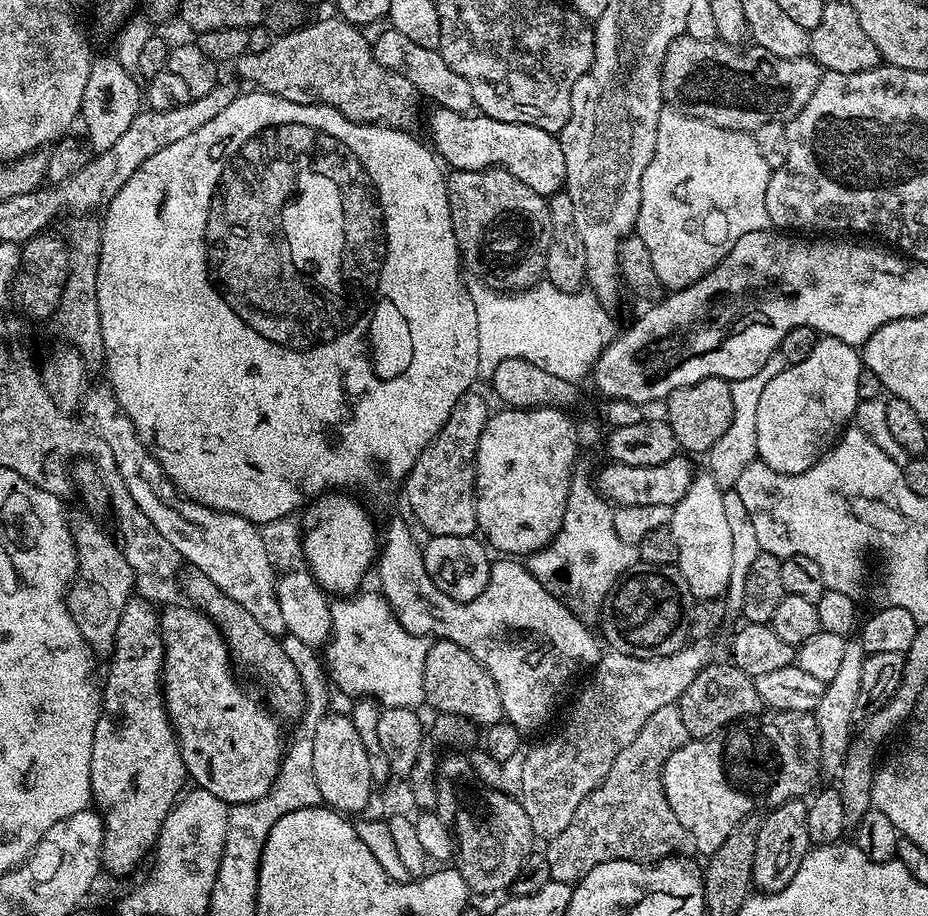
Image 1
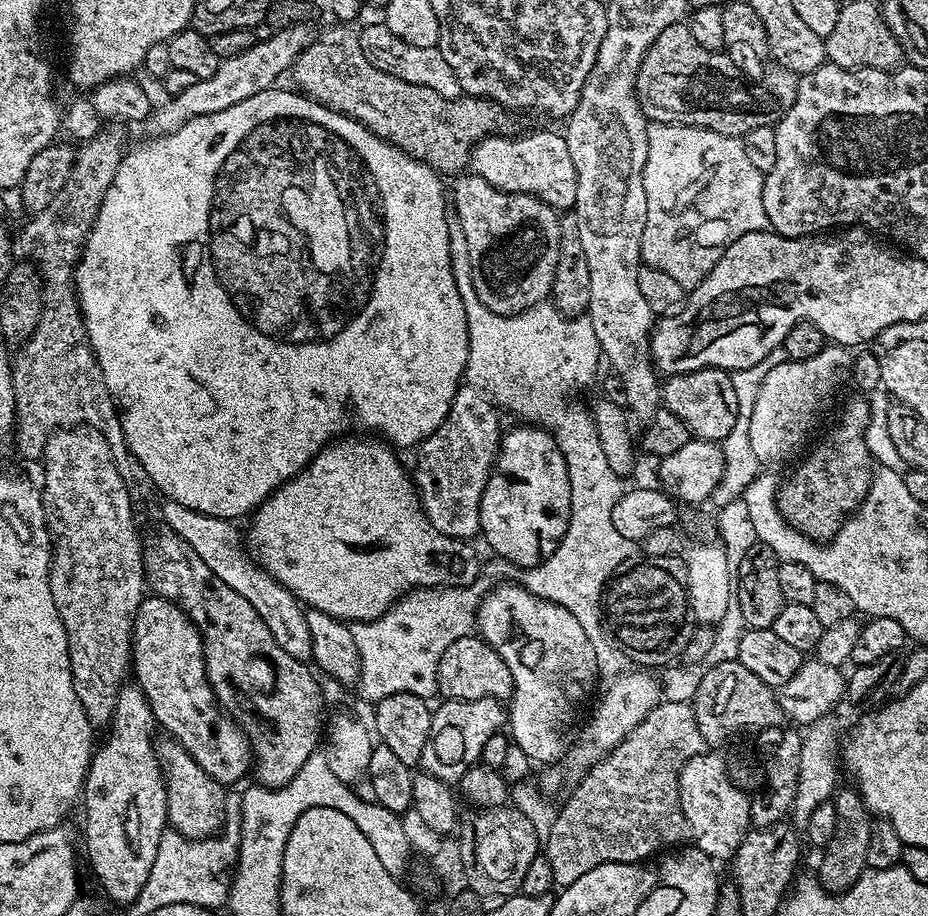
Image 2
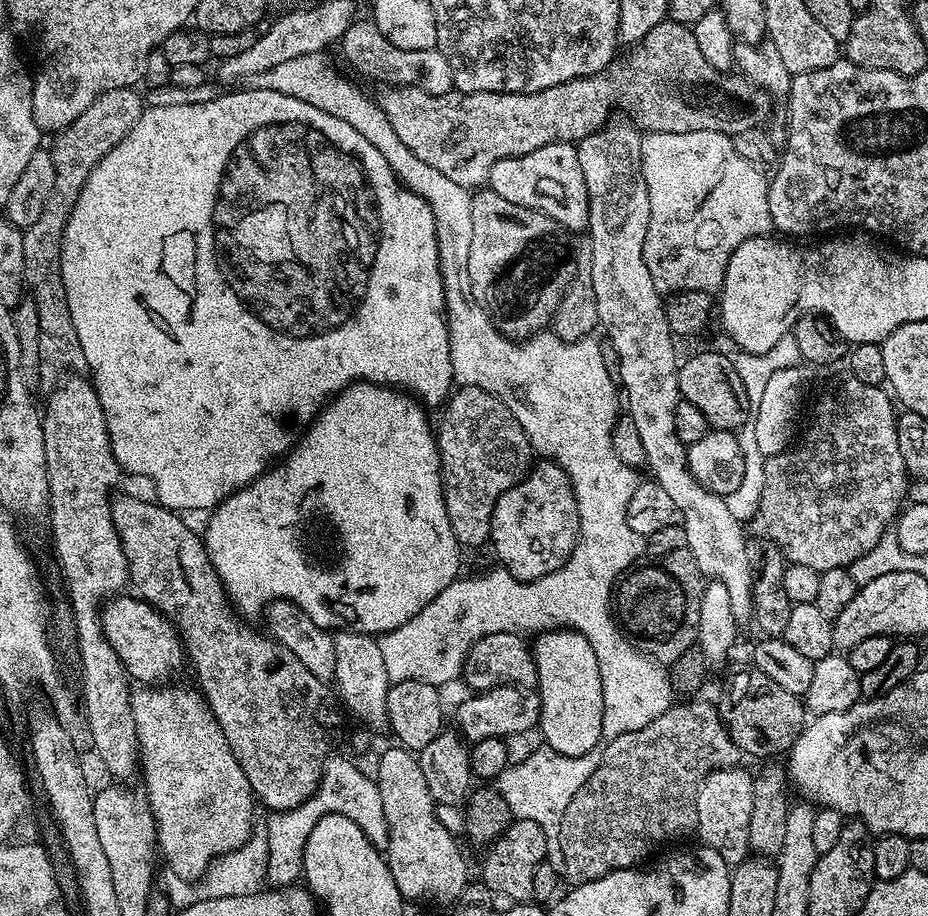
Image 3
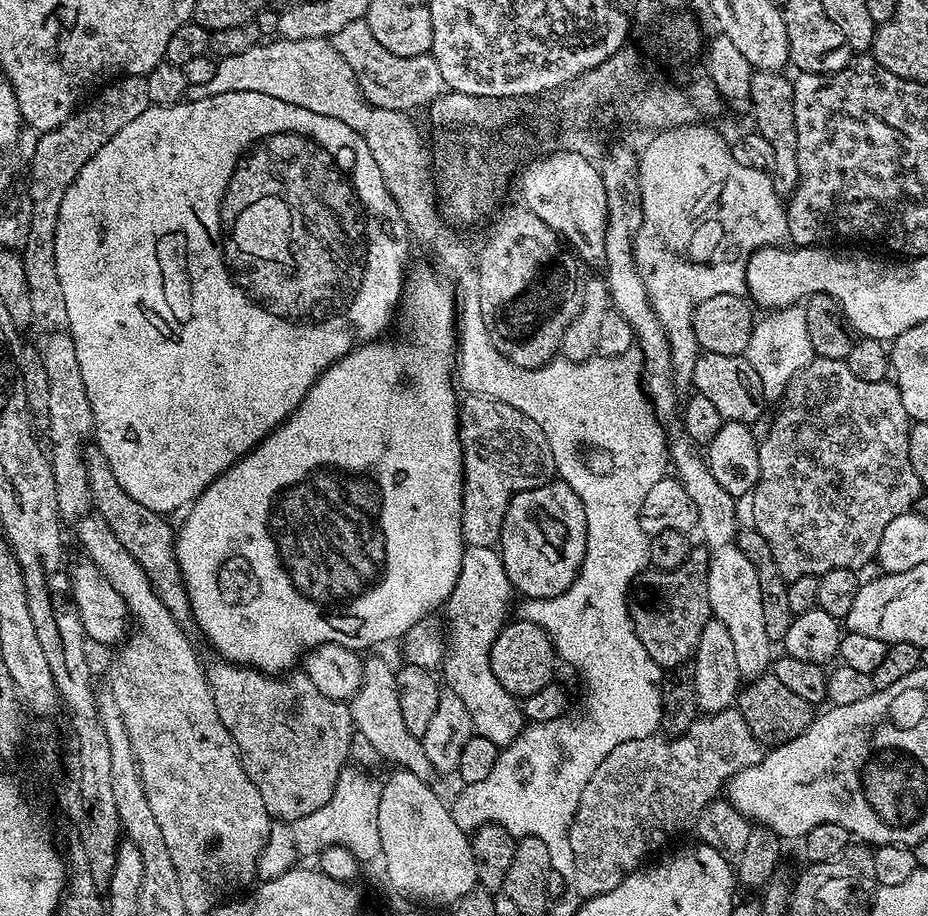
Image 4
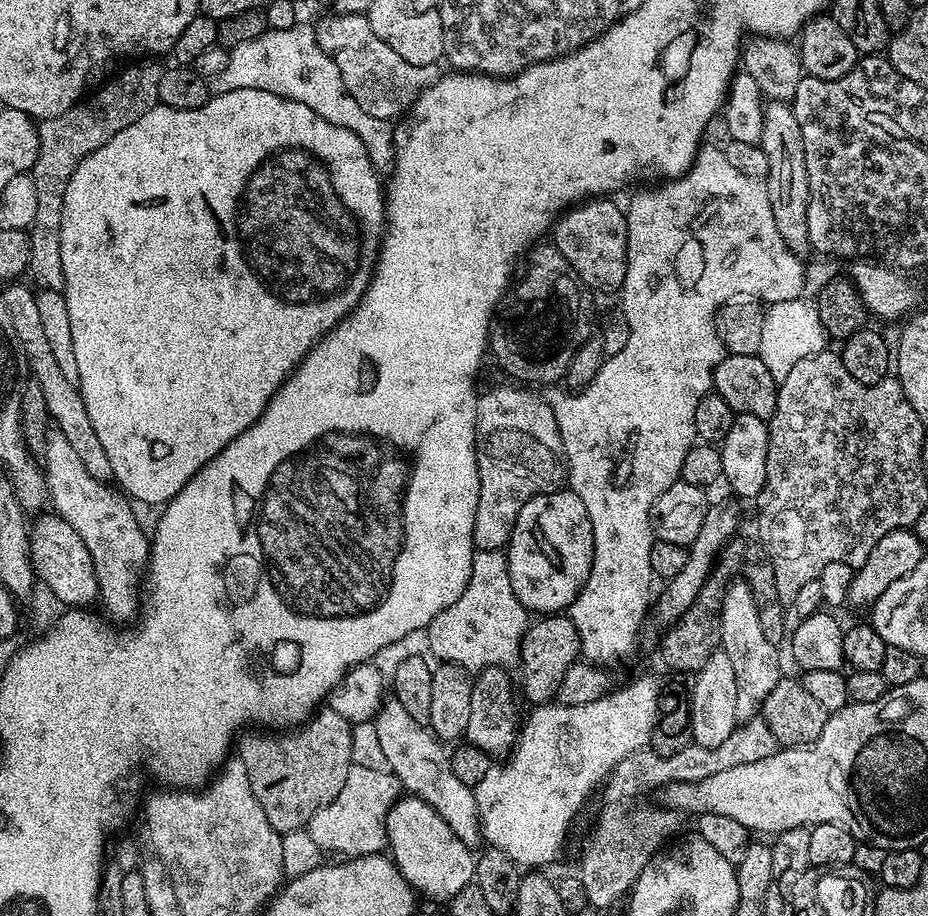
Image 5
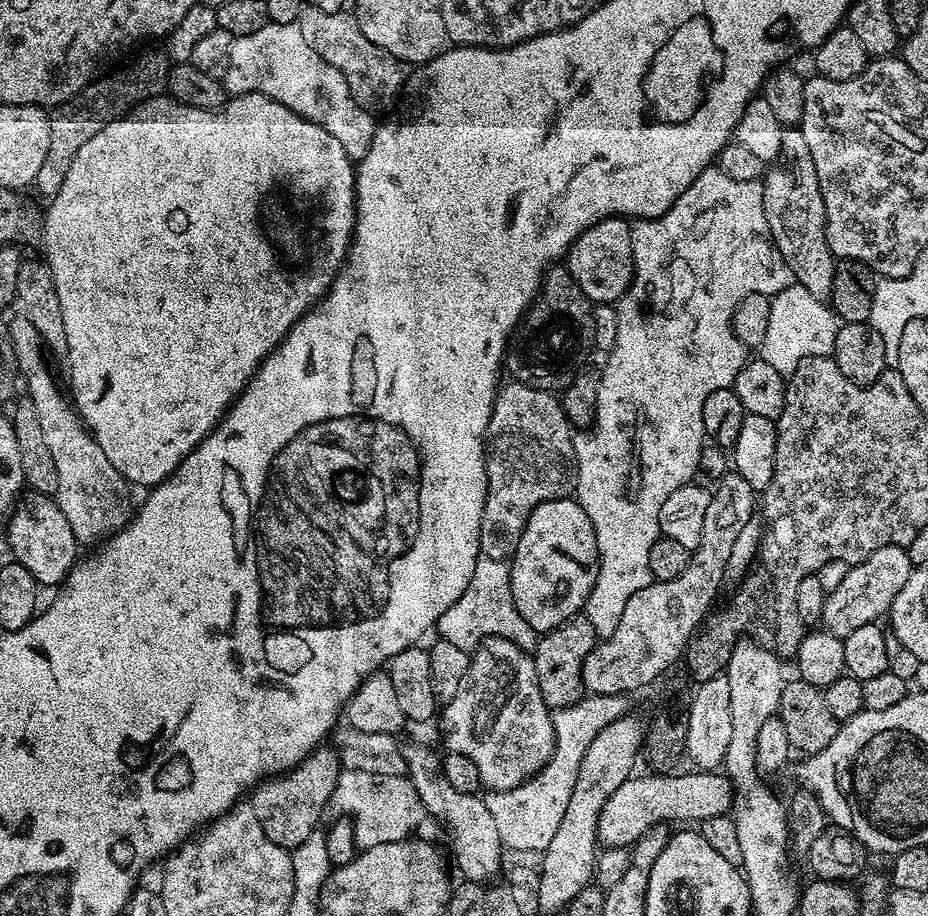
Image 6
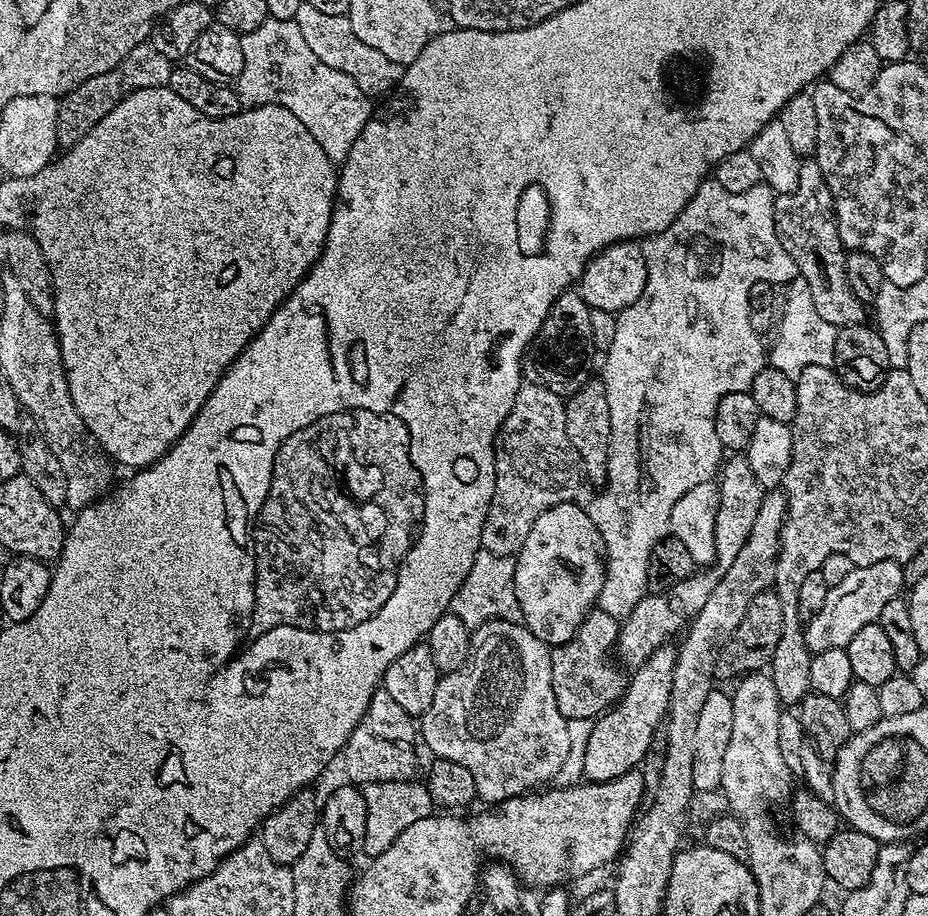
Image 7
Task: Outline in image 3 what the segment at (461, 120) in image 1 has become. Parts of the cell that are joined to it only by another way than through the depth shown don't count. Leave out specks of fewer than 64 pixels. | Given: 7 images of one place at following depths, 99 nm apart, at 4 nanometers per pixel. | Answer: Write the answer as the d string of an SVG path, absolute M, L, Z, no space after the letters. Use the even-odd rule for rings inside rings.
M575 143L551 144L530 150L530 154L502 158L494 162L488 175L487 187L498 194L498 198L506 198L506 202L533 208L554 218L554 222L558 222L569 233L583 233L587 229L590 202L586 178L582 174L582 166L578 166Z

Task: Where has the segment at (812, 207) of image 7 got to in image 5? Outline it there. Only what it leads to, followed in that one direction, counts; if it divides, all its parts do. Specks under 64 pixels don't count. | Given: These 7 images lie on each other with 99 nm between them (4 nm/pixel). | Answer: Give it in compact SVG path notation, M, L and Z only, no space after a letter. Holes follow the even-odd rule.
M770 100L765 103L759 146L766 154L766 158L770 158L766 183L770 194L770 210L774 210L774 226L778 226L778 234L782 234L791 252L795 252L801 258L807 257L810 245L806 230L808 209L806 150L802 150L802 129L798 126L798 118L794 118L794 110L789 101Z

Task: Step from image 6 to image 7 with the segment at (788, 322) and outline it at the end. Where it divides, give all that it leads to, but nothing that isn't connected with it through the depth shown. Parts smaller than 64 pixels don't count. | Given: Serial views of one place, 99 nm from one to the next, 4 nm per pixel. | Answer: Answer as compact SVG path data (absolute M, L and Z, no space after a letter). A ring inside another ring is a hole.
M799 275L794 276L787 284L788 290L784 300L784 308L780 318L780 326L776 340L770 346L768 362L771 367L782 371L787 377L796 379L798 374L808 366L831 367L834 356L834 338L837 329L819 317L814 309L814 298L811 297L810 286Z

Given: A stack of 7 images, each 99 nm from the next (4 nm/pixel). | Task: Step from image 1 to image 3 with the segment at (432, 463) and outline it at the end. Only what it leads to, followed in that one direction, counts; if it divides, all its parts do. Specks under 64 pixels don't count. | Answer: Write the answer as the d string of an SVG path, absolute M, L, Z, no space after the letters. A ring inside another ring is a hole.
M460 386L449 395L443 405L444 417L436 432L436 448L440 452L440 481L444 484L444 505L456 543L468 548L480 548L489 543L492 535L494 506L506 490L523 480L533 467L534 449L528 436L518 426L512 411L497 396L490 395L478 386Z

